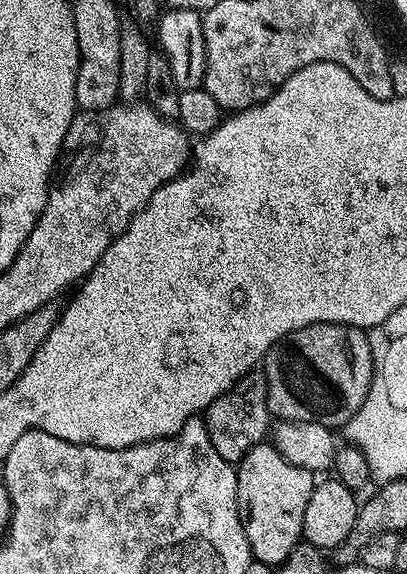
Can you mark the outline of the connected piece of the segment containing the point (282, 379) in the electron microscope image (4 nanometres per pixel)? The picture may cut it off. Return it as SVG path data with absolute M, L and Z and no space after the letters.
M318 322L310 324L306 328L298 328L288 335L284 341L278 343L277 346L273 346L272 351L263 360L262 373L264 375L264 383L268 386L268 412L273 419L286 422L317 422L331 428L338 428L338 426L340 428L347 427L348 422L358 412L358 408L362 408L372 383L372 349L368 343L368 334L359 326L347 326L337 322Z

